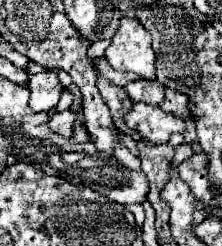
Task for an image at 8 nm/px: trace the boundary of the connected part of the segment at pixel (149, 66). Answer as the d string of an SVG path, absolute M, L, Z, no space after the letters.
M128 17L120 19L120 25L112 37L112 45L106 49L106 59L108 59L110 67L116 71L130 71L148 81L156 79L156 55L150 45L150 35L140 25L138 19L128 19Z

